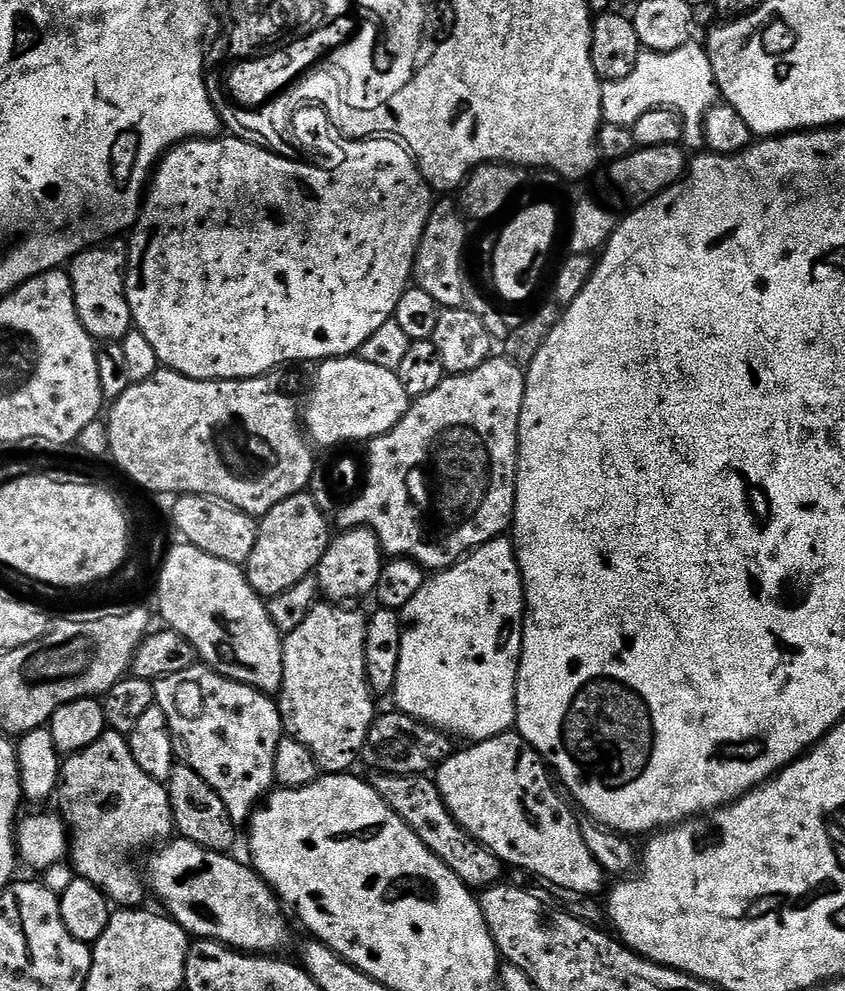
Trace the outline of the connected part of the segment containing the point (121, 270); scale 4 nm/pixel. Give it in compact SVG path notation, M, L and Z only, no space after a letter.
M112 238L107 242L85 248L77 256L72 257L66 271L74 286L74 306L78 310L78 318L82 322L82 326L86 326L86 330L91 334L93 340L119 342L124 339L127 332L133 331L132 311L124 285L124 277L128 274L128 246L123 239Z

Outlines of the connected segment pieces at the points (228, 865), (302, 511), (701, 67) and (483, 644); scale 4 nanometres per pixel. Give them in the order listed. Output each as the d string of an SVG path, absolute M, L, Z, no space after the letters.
M183 838L165 843L160 850L148 868L147 879L150 881L151 891L153 888L157 898L164 900L168 907L165 908L167 915L177 924L181 924L189 937L216 940L245 954L276 954L279 953L276 952L279 948L287 946L288 920L284 917L285 909L276 893L265 884L263 876L255 868L247 863L239 864L234 858L235 855L211 852Z
M307 490L278 502L274 510L259 517L258 542L254 542L248 563L243 565L250 586L254 586L256 593L265 598L277 596L282 594L282 590L298 586L302 578L315 573L318 562L322 562L322 554L326 554L328 549L328 520L329 517Z
M689 42L678 50L669 52L641 51L634 70L626 78L607 81L602 87L602 110L609 124L632 125L655 108L669 108L684 124L683 147L703 149L704 119L718 103L718 89L714 78L714 66L710 66L707 47L703 43Z
M511 539L486 542L452 567L429 575L422 590L406 602L400 612L400 623L404 629L394 689L395 707L399 711L464 742L489 740L513 731L516 679L524 637L524 583Z

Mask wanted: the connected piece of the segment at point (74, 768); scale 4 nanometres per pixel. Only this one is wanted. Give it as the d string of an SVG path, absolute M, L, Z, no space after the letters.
M106 730L102 738L86 746L86 750L71 753L60 766L59 800L59 815L70 829L70 864L75 875L98 886L113 905L126 908L143 905L146 884L142 876L140 881L139 874L128 865L128 852L140 852L151 844L159 845L167 841L173 835L174 825L167 787L161 781L150 778L150 774L145 774L138 762L134 762L128 737Z

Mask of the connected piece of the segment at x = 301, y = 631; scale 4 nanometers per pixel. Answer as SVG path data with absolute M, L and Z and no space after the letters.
M318 602L306 614L298 630L283 637L284 677L278 693L280 717L284 731L292 736L318 762L321 773L344 774L361 759L366 746L366 734L378 715L377 701L366 678L366 623L365 613L355 612L355 607L341 606L336 602Z

